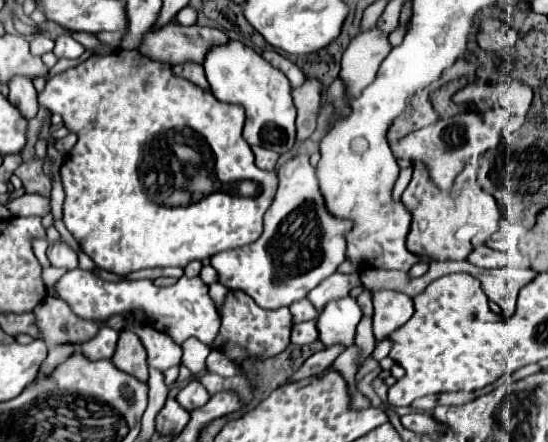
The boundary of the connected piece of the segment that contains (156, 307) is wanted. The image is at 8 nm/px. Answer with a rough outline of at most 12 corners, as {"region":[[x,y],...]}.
{"region":[[74,268],[58,296],[88,320],[144,310],[176,344],[212,344],[220,316],[208,286],[182,276],[106,282]]}

